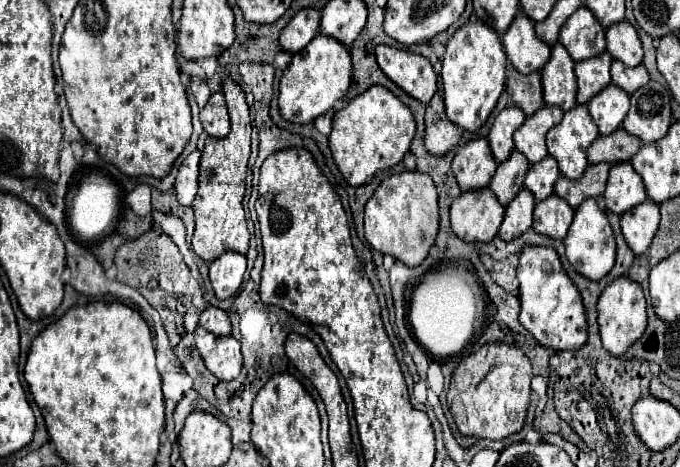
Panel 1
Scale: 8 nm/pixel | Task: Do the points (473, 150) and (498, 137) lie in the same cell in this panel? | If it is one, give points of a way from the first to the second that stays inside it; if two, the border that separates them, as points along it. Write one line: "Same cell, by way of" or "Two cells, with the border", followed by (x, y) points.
Two cells, with the border (486, 138), (489, 141), (493, 156), (495, 157), (495, 160), (498, 163)

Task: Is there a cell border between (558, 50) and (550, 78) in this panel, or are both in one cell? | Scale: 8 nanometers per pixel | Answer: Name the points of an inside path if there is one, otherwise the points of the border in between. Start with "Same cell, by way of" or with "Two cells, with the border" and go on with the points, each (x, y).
Same cell, by way of (553, 64)

